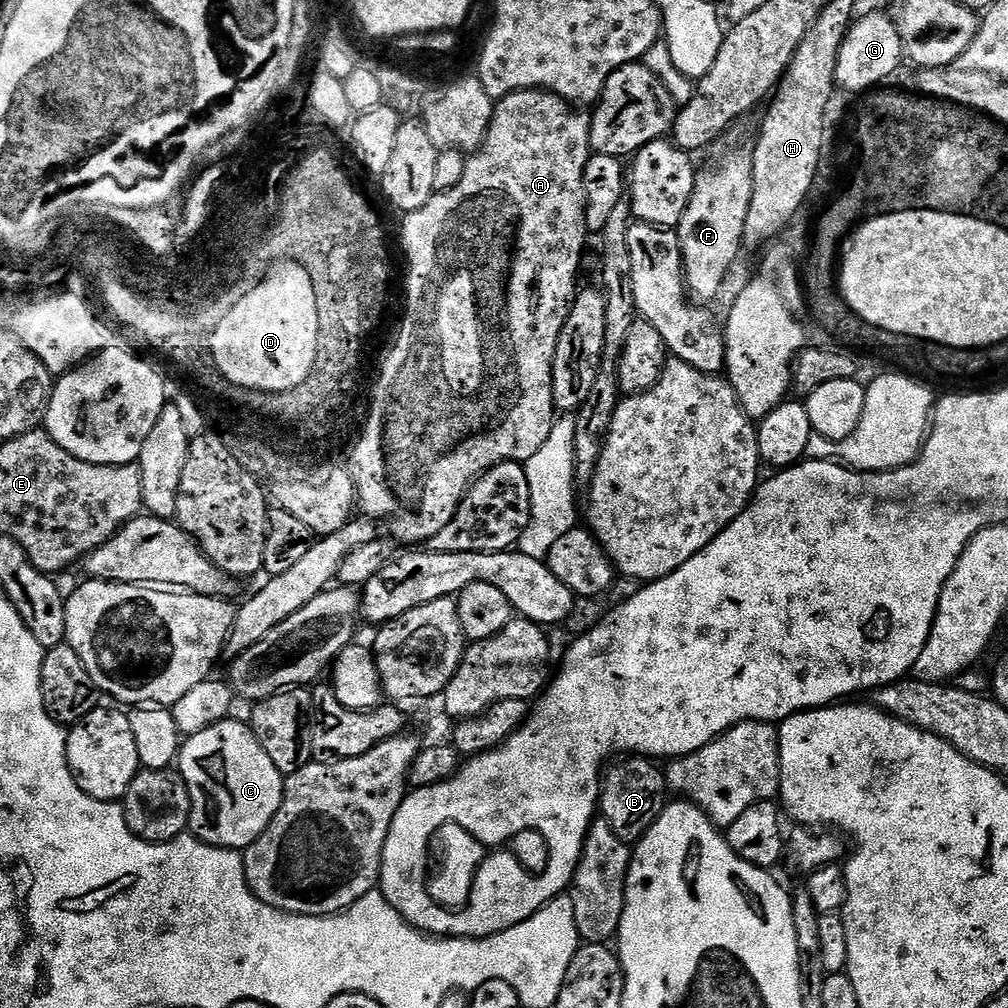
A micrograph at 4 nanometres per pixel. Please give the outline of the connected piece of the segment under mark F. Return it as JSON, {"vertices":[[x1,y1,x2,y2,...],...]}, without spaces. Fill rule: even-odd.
{"vertices":[[736,148,733,152,724,152,713,164,701,167,696,174,694,194,690,194,690,206,682,214,682,222,675,228,676,237,680,240,680,253,684,256,684,283,697,301,708,302,720,292,728,271,736,264,742,253,746,214,750,214,752,201,752,148]]}

